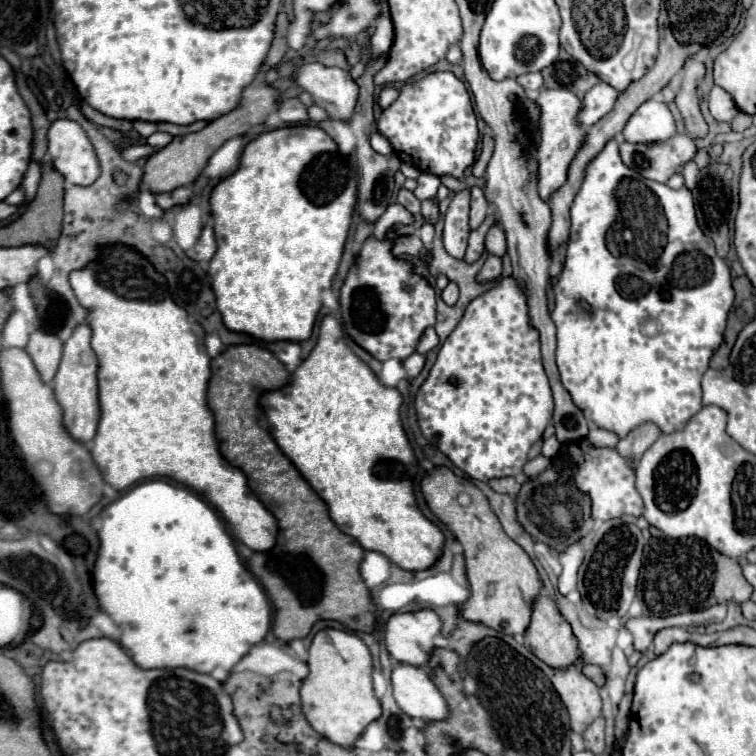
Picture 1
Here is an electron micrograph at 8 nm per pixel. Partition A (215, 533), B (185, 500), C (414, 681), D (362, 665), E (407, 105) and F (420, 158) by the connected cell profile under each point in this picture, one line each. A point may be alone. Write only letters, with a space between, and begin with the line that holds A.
A B
C
D
E F

